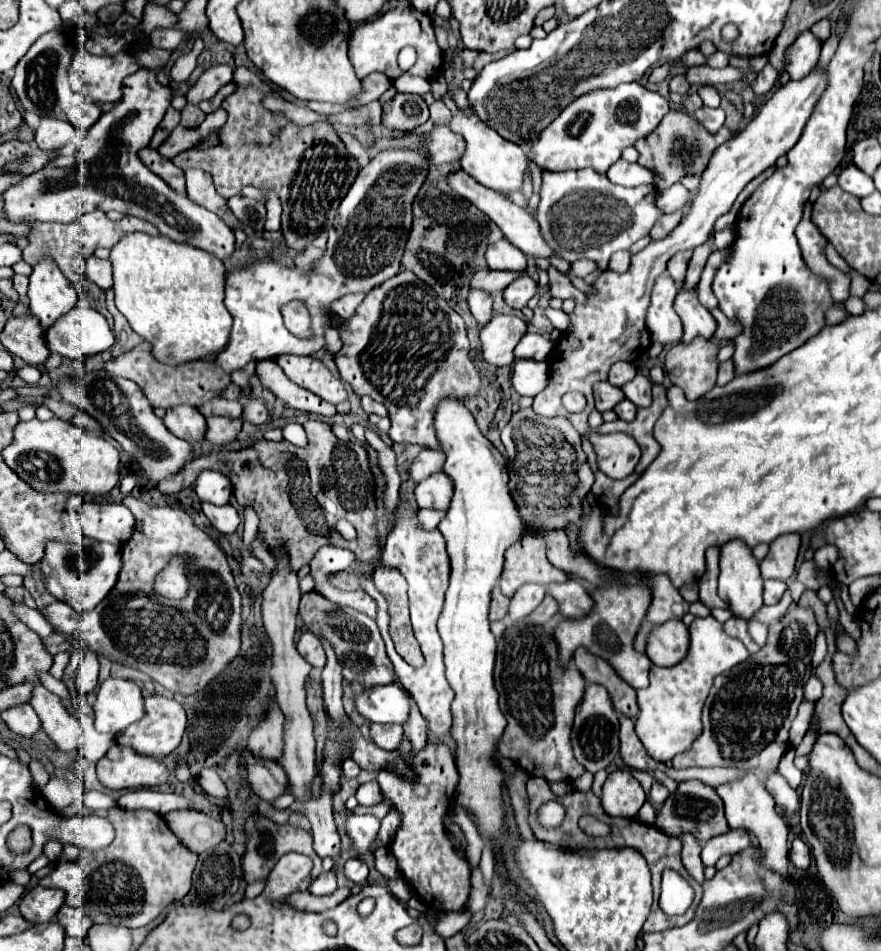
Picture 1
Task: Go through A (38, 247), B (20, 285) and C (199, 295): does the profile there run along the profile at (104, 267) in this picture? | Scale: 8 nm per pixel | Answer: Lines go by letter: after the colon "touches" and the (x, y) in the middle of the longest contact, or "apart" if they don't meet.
A: touches (85, 267)
B: apart
C: touches (112, 272)

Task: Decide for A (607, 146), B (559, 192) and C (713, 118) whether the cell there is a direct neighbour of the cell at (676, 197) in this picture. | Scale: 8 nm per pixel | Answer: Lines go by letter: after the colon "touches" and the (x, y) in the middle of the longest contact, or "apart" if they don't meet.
A: apart
B: touches (655, 203)
C: apart

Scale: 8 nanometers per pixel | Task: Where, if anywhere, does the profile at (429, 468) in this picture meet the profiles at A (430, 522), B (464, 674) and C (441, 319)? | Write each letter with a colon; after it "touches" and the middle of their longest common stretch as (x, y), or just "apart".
A: apart
B: touches (444, 458)
C: touches (430, 449)

